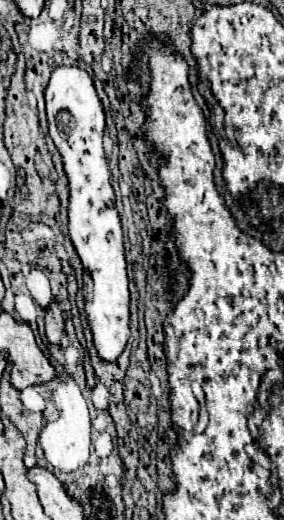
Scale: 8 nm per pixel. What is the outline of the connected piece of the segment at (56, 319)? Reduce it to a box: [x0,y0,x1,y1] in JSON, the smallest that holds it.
[46,301,64,345]

